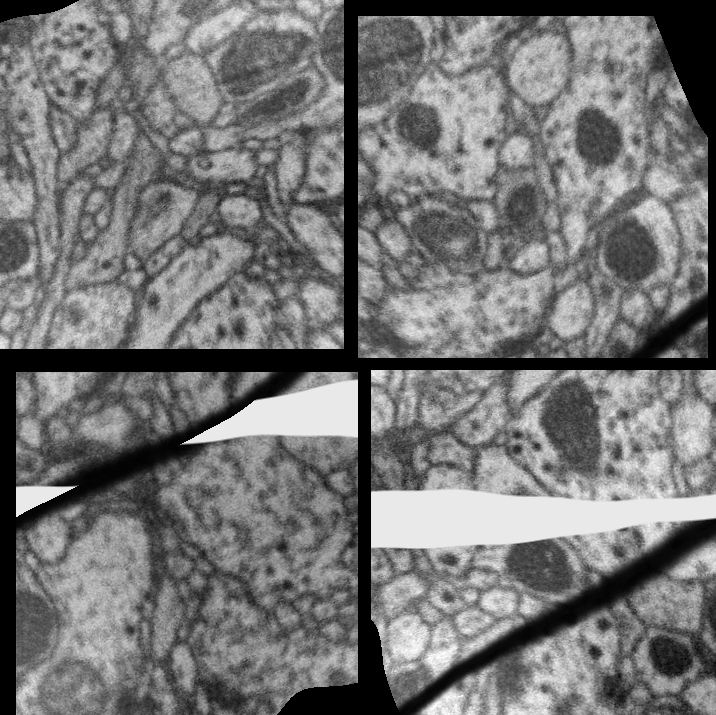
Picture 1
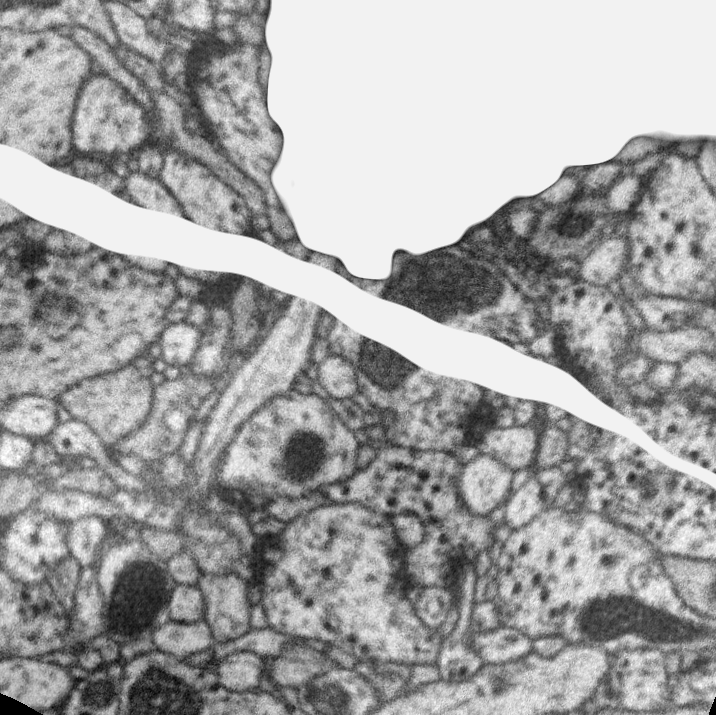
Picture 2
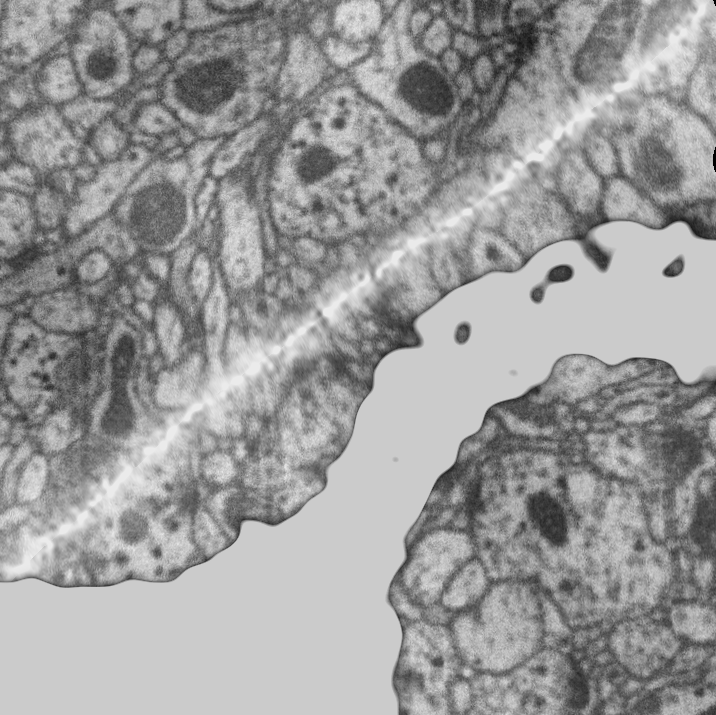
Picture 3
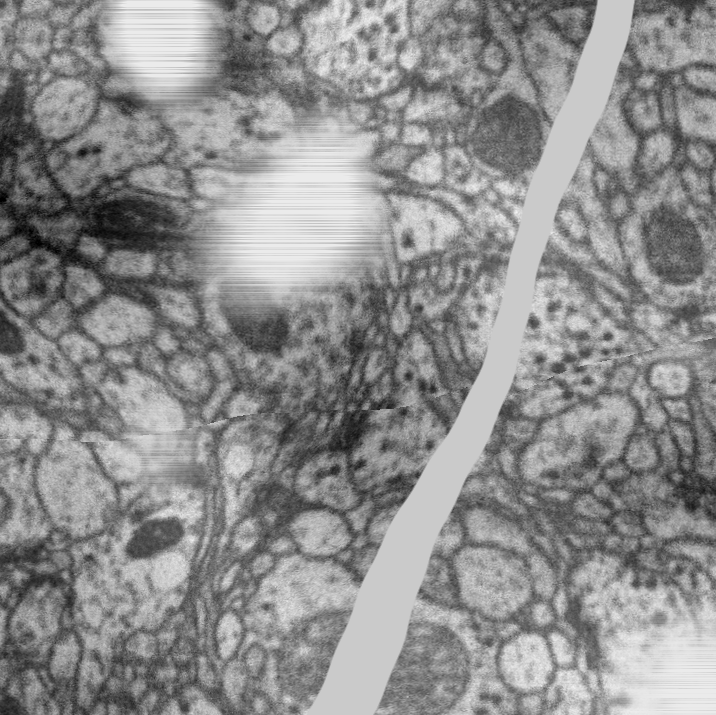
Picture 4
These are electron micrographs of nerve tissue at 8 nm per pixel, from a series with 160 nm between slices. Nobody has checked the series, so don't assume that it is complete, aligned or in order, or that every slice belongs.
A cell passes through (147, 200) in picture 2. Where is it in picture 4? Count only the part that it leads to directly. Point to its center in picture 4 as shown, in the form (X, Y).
(227, 632)

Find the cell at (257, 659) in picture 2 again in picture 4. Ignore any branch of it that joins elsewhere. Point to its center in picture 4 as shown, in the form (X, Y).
(671, 380)

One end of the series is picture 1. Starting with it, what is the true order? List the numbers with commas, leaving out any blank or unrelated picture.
1, 3, 4, 2

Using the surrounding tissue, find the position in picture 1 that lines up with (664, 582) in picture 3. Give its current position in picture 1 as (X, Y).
(322, 591)

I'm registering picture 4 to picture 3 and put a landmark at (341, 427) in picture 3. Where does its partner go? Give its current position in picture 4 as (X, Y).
(317, 333)

